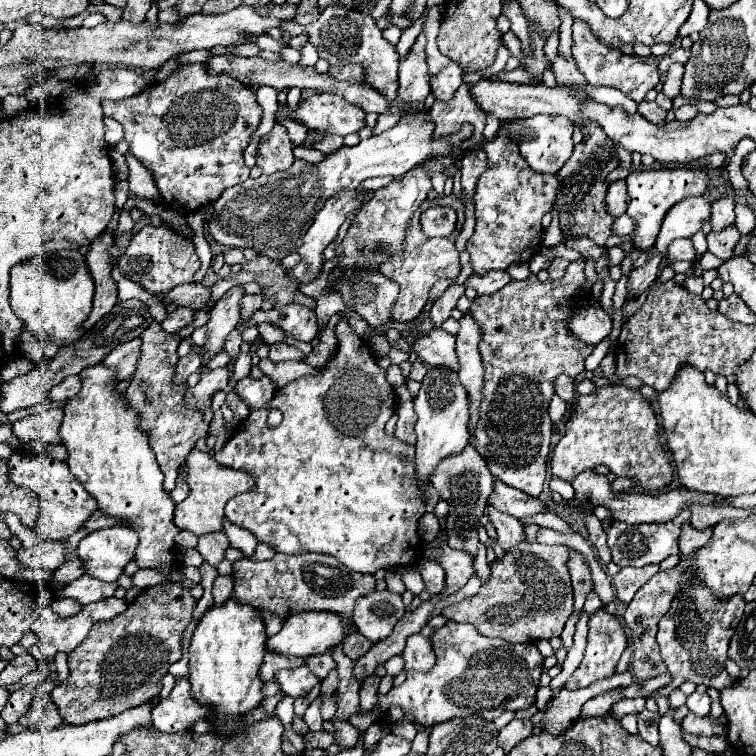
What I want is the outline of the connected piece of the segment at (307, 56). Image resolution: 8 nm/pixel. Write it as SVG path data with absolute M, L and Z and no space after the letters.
M307 43L301 50L301 59L299 64L301 66L315 66L318 60L317 49L311 44Z

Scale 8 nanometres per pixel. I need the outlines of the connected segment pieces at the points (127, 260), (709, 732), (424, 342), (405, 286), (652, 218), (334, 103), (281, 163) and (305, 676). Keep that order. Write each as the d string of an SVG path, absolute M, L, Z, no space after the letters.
M145 224L133 236L127 252L121 256L119 268L121 268L121 274L125 278L137 282L149 294L163 294L179 284L193 282L193 276L201 268L201 262L199 262L199 256L195 252L195 246L189 238L173 232L165 224L161 224L161 226Z
M689 712L683 718L683 730L689 734L697 734L697 736L713 736L713 734L723 734L723 718L719 718L717 722L711 722L709 716L695 716L693 712Z
M431 330L423 338L415 342L415 352L421 360L425 360L429 366L435 368L449 368L453 372L459 372L459 358L455 352L455 336L451 336L445 330Z
M419 230L407 232L407 248L401 254L395 254L381 266L381 274L395 280L401 288L399 300L395 302L395 314L393 320L409 322L419 316L423 310L429 290L435 282L445 278L457 278L459 276L459 252L455 250L455 238L459 232L453 232L451 236L425 238Z
M665 168L665 170L643 170L631 172L627 176L627 216L635 220L633 244L639 250L647 250L655 244L661 220L667 210L683 198L701 196L707 186L705 170L687 170L687 168Z
M313 94L295 106L295 120L309 130L327 130L331 134L347 136L365 126L365 112L339 96Z
M275 124L273 129L259 140L259 148L255 154L257 166L263 174L275 174L291 168L294 163L294 145L287 135L283 125Z
M299 666L299 668L291 668L291 670L279 670L275 676L277 676L275 680L281 686L283 694L293 696L293 698L309 694L309 690L319 682L307 666Z

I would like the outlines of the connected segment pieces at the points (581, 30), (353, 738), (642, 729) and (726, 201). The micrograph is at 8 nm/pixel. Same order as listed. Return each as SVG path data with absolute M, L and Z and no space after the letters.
M581 20L573 22L573 58L577 62L579 72L591 86L613 86L619 88L623 94L633 98L635 102L643 102L645 94L659 84L659 70L653 64L643 62L637 56L627 56L621 50L607 48L599 44L599 40L591 34L589 26Z
M335 718L335 734L337 734L337 744L345 748L353 748L359 738L359 730L353 728L349 720L341 720L341 718Z
M643 710L639 714L639 736L649 742L653 746L660 747L659 734L657 734L657 722L659 722L659 712L649 712L649 710Z
M719 198L711 204L711 224L715 230L725 228L727 224L735 222L735 212L733 212L733 200L731 198Z

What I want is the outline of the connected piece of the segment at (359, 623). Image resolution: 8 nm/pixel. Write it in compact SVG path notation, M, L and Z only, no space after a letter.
M373 590L355 602L353 624L371 642L379 642L391 634L397 620L403 616L405 606L401 596L391 590Z

